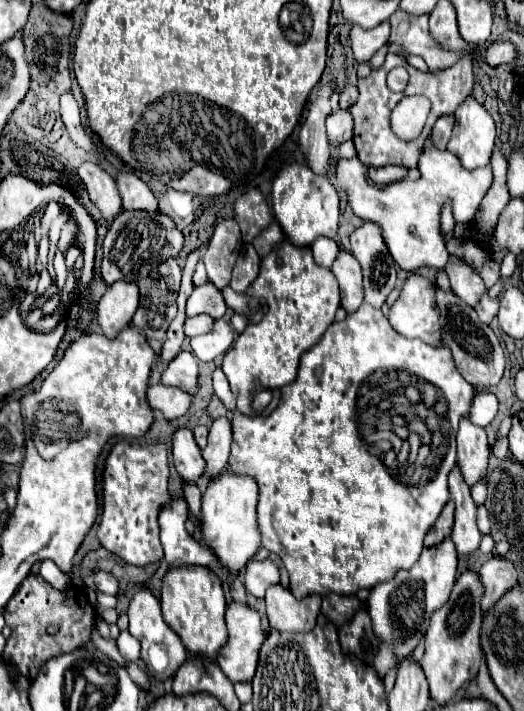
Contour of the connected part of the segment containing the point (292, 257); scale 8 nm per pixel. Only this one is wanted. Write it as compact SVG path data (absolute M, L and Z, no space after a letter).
M290 240L276 244L262 260L260 272L246 294L266 302L268 312L258 324L238 336L222 360L222 370L236 396L236 408L242 414L250 414L250 392L282 388L296 378L302 352L318 344L340 306L340 290L334 274L314 262L310 248L298 248Z

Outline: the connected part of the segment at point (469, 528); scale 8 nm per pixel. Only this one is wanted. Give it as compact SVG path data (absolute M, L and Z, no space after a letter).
M458 464L450 472L448 488L450 488L450 496L456 504L452 540L456 544L456 550L458 550L460 558L466 558L466 556L470 556L472 552L478 550L480 530L476 526L476 504L470 496L470 486L462 480L462 472L460 472Z

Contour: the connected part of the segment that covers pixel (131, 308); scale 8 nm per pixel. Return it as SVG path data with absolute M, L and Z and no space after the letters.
M116 282L108 286L106 294L98 302L98 324L108 338L118 336L124 330L138 308L138 286L134 282Z

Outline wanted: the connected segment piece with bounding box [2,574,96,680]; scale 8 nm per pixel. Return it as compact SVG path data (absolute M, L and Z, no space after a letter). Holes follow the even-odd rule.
M38 574L26 576L26 580L20 584L18 592L10 598L6 604L6 626L12 630L2 658L16 666L16 670L26 676L28 680L34 680L38 676L38 670L42 664L52 658L66 652L72 652L80 646L84 646L90 640L90 632L96 622L96 612L92 604L72 604L68 602L66 592L56 590L46 580L42 580ZM56 624L58 632L48 634L48 626Z

